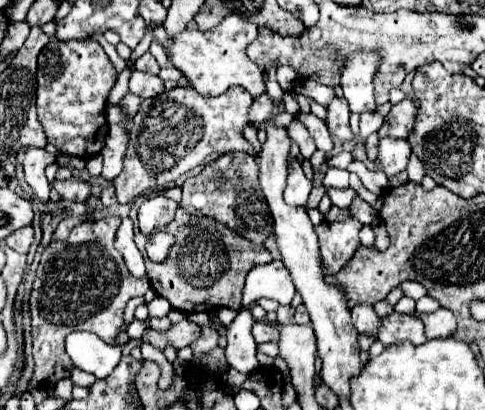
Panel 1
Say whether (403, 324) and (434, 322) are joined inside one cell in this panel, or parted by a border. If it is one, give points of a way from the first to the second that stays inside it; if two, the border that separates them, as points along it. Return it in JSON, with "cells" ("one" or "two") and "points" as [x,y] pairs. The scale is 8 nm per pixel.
{"cells":"two","points":[[411,314],[412,316],[419,318],[423,322],[424,330],[426,336],[428,337],[428,340]]}

